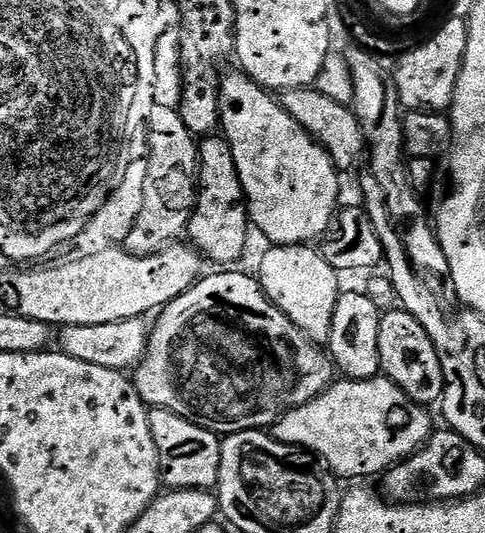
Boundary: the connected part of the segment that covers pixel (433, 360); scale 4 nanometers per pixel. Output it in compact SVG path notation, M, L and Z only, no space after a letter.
M391 309L379 320L379 365L382 374L392 379L415 403L438 404L443 397L444 382L441 358L420 321L402 309Z

